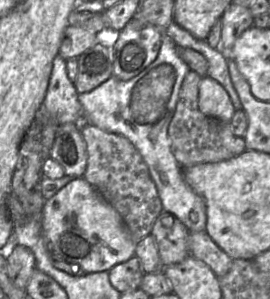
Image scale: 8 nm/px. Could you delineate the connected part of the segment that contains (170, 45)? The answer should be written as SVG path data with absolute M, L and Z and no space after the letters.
M175 21L164 31L157 58L138 75L127 81L112 75L95 89L78 94L78 100L87 122L101 130L126 137L136 147L148 166L163 210L176 216L189 232L200 232L206 230L205 200L186 183L183 167L171 151L168 135L168 127L175 113L182 82L190 70L180 58L178 47L191 48L202 54L208 62L207 75L224 87L236 110L243 109L231 81L228 58L220 49L212 48L205 40L197 39Z

